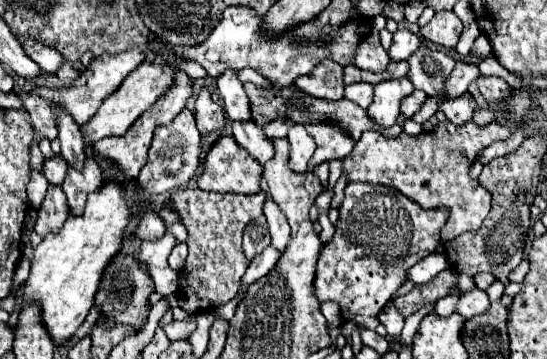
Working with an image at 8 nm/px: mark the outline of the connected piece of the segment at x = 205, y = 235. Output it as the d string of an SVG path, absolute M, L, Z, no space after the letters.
M182 188L174 190L168 196L168 202L188 230L188 258L178 274L178 306L190 314L196 314L230 302L238 294L240 280L250 264L240 244L244 226L262 216L262 192L254 196L240 196Z

